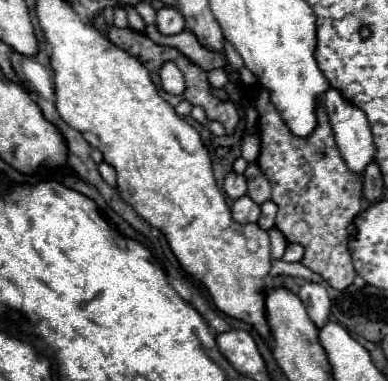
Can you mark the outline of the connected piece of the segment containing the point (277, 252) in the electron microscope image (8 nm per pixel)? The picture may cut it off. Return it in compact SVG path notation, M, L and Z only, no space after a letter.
M271 228L271 230L269 230L269 236L271 236L271 256L273 256L273 258L281 258L283 252L285 252L285 248L287 248L285 236L283 236L281 230L277 230L277 228Z

